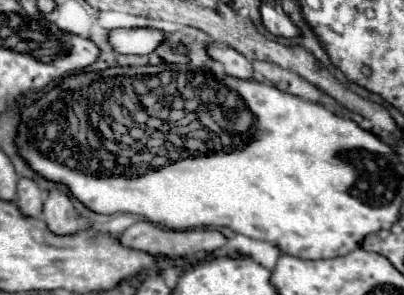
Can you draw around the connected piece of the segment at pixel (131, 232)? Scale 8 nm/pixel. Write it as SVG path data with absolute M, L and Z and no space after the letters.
M136 222L122 236L120 242L128 248L148 254L164 254L170 258L190 258L200 252L214 252L226 244L226 236L214 228L210 230L164 230L152 222Z

